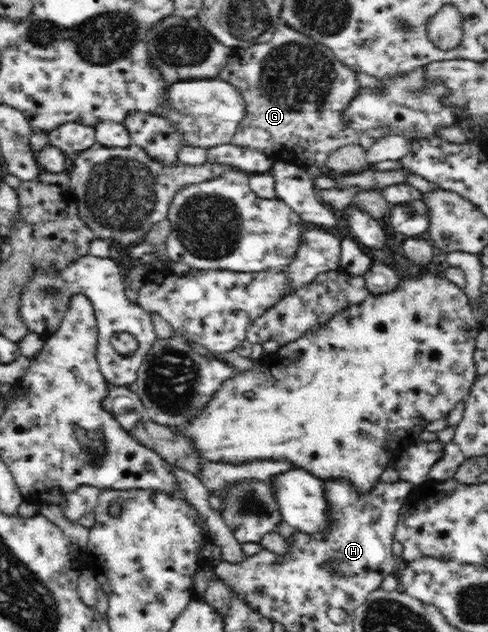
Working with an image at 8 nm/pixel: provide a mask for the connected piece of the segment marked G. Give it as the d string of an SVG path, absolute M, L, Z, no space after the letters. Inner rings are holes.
M280 23L273 32L271 39L267 43L256 43L251 47L236 47L231 49L231 53L224 61L224 64L218 69L218 76L222 80L227 80L231 85L238 88L239 93L244 98L244 116L239 120L237 129L233 134L231 143L239 147L250 148L251 150L260 151L263 155L266 155L269 159L280 161L290 161L295 165L302 167L320 167L326 170L327 159L329 155L337 150L339 147L348 144L358 144L362 139L359 130L355 130L351 126L351 122L345 118L347 109L349 109L351 103L361 95L361 85L356 73L353 73L348 67L345 67L341 60L337 58L335 52L326 45L318 44L314 39L311 39L307 35L303 35L290 27Z

